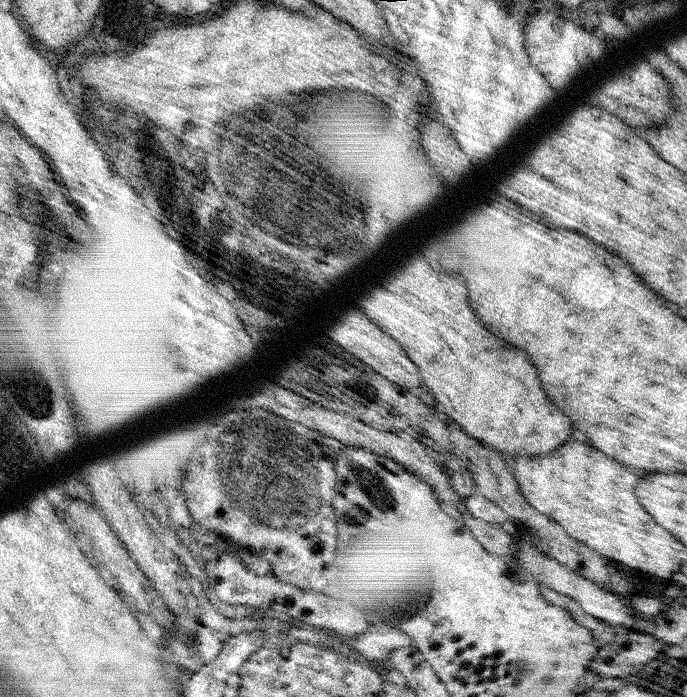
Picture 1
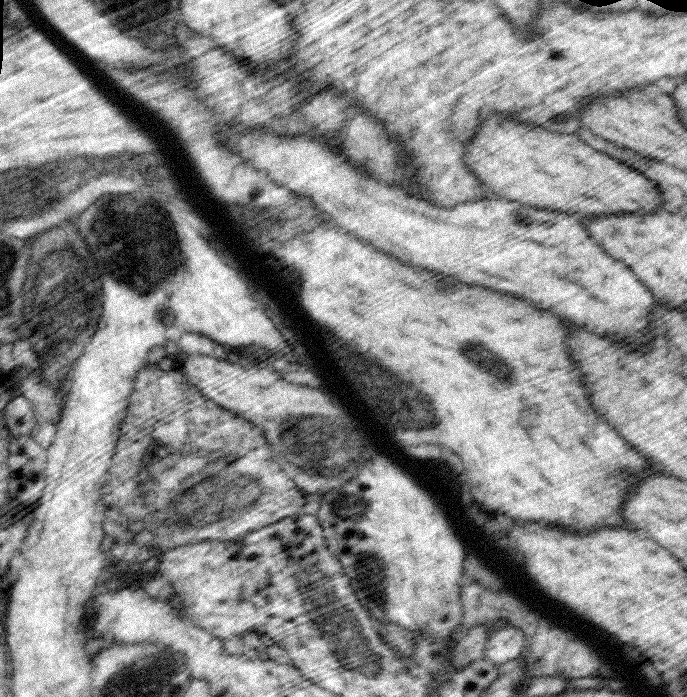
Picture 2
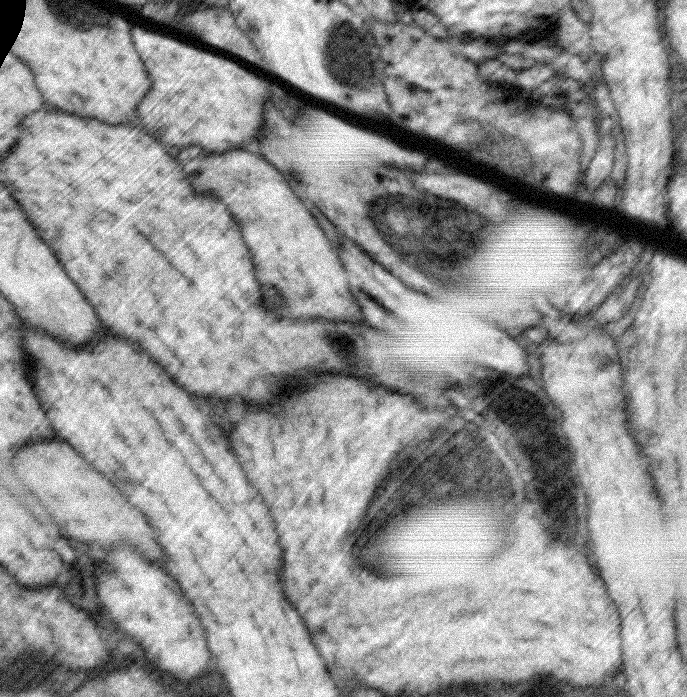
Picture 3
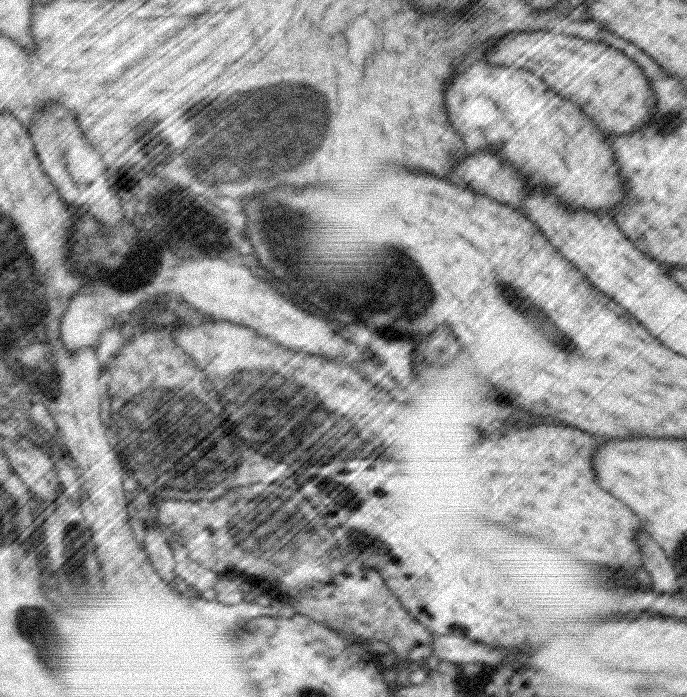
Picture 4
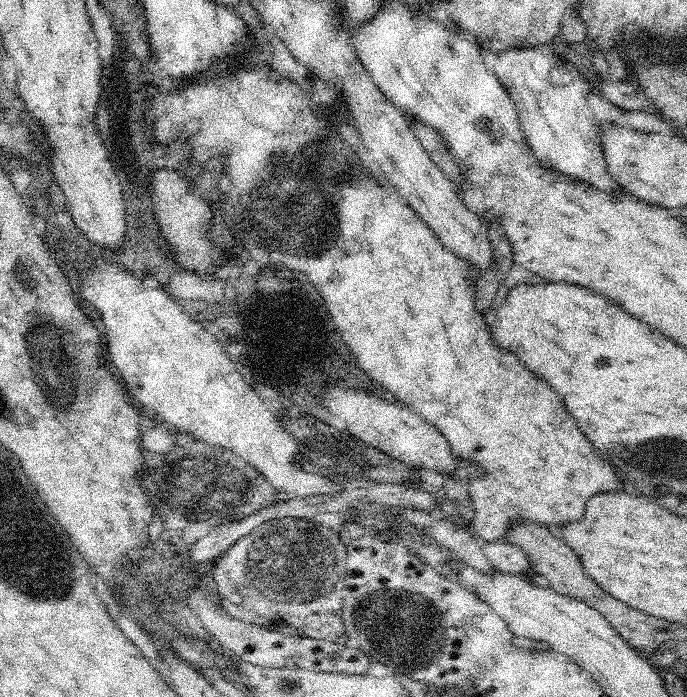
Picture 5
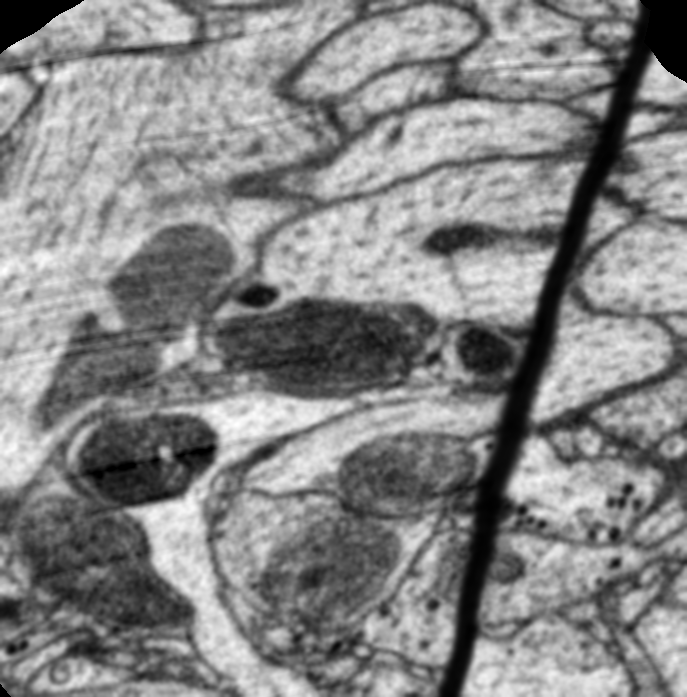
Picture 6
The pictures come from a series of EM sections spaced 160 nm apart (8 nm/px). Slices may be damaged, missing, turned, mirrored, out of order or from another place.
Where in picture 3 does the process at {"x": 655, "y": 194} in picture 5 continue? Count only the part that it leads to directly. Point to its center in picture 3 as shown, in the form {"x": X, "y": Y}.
{"x": 83, "y": 504}

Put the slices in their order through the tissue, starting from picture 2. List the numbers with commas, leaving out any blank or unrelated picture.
2, 6, 4, 3, 1, 5

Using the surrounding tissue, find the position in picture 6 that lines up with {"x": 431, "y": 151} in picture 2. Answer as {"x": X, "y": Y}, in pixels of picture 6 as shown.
{"x": 241, "y": 125}

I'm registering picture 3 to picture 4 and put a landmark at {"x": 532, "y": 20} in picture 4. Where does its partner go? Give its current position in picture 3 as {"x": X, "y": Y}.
{"x": 161, "y": 581}

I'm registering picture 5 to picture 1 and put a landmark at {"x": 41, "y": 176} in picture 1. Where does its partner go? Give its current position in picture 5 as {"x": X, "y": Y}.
{"x": 14, "y": 230}

